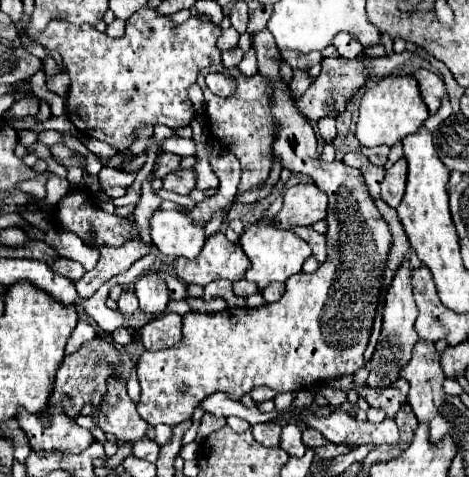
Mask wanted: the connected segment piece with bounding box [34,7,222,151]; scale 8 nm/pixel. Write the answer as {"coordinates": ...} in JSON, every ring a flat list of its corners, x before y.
{"coordinates":[[142,7,126,21,126,33,118,39,112,39,90,25,74,25,66,19,52,19,44,33,38,35,34,41,44,45,46,49,54,49,68,69,72,83,66,97,66,113,76,129,82,135,110,143,116,151,124,151,134,141,134,129,142,123,162,123,170,129,190,125,190,119,194,117,194,107,186,97,186,89,196,83,200,69,220,65,220,51,216,49,216,39,220,35,220,27,212,21,190,17,182,25,172,25,168,17,158,15,154,9]]}

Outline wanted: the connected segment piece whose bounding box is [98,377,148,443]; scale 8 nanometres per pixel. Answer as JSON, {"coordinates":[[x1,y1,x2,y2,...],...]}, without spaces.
{"coordinates":[[120,377,110,379,110,389,100,405,98,427,104,433,112,433,120,443,132,443,148,431,148,423,138,415]]}

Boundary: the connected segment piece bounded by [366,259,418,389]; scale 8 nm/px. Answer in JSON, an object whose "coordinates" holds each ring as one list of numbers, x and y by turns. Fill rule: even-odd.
{"coordinates":[[408,259,400,265,398,273,394,275,394,281,388,289,388,295,386,295,386,305,384,305,384,325,382,325,382,333,380,333,380,339,378,339,378,345,374,349,374,355,372,359,368,361,368,387,372,389,386,389,390,387,398,377,400,377,400,369,410,361,412,357,412,349,418,341,418,335,414,333,414,321,416,321,416,315,418,315,418,309,414,305,414,299,412,299,412,283,410,283,410,275,412,275,412,269,408,265]]}

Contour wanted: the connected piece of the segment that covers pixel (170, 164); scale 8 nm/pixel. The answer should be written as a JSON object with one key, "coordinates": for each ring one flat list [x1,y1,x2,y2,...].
{"coordinates":[[158,151,158,159,156,159,156,169,154,169,154,177,164,177,164,173,170,173,174,169,178,169,178,163,180,163,180,157,174,155,174,153,164,153,164,151]]}

